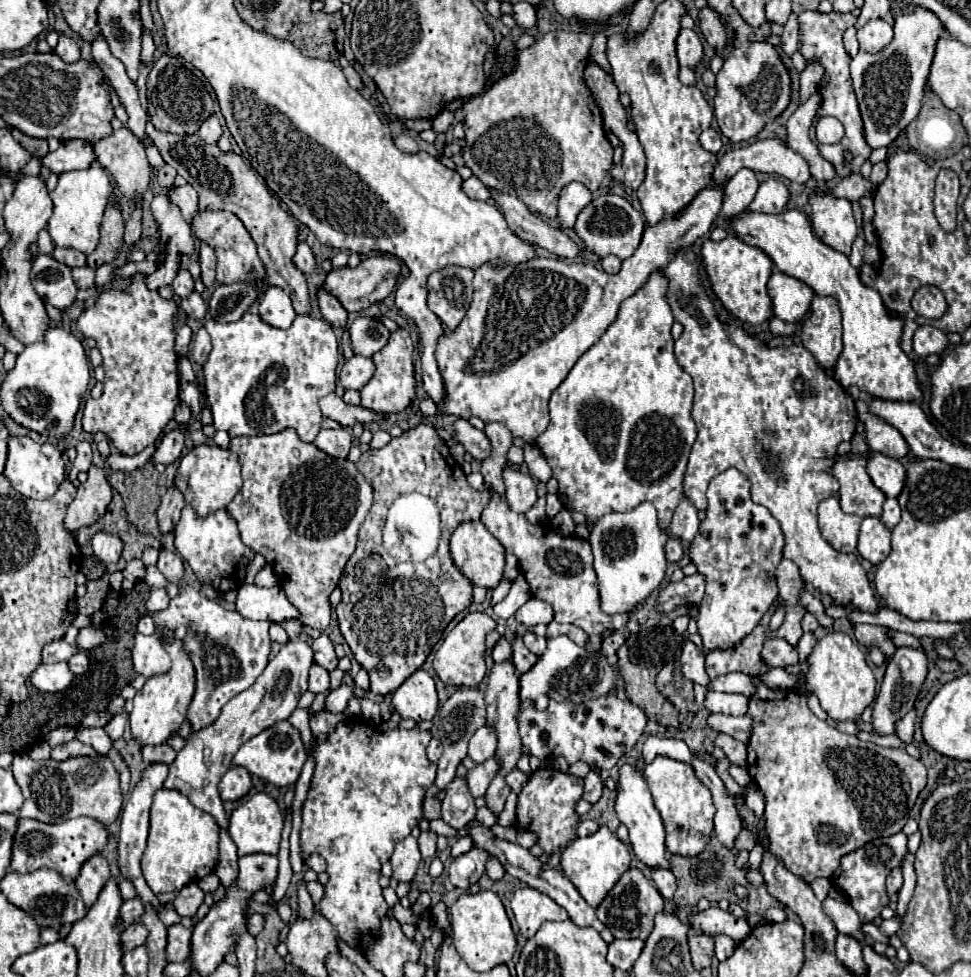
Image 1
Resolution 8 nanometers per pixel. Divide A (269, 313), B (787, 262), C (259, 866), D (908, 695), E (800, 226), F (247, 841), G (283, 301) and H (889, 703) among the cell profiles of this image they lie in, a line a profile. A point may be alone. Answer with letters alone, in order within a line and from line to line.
A G
B E
C
D H
F

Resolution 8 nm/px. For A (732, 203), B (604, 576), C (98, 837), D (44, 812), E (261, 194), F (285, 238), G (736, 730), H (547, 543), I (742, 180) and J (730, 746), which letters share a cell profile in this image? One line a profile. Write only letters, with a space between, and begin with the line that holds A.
A I
B
C
D
E F
G
H
J

